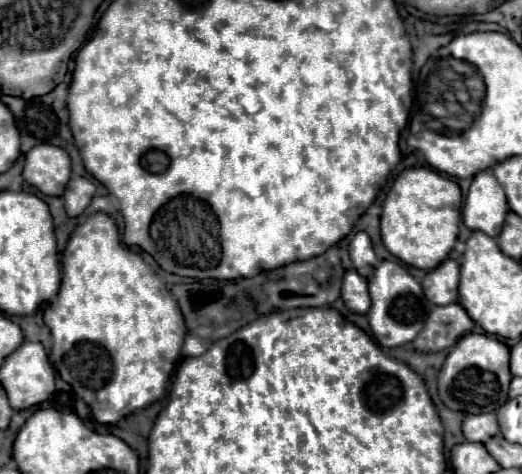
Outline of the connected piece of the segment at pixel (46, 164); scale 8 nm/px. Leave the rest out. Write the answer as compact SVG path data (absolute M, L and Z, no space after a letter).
M36 145L26 153L22 177L42 195L62 195L70 179L70 157L54 145Z

